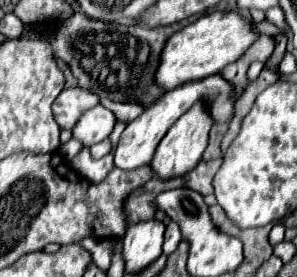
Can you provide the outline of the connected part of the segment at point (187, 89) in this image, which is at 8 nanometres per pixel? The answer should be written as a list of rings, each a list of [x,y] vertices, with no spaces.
[[[215,73],[215,75],[209,75],[201,81],[191,81],[191,83],[185,83],[177,89],[171,89],[169,93],[161,95],[153,105],[149,105],[137,119],[133,119],[131,123],[127,123],[125,131],[121,133],[121,139],[119,139],[119,145],[115,149],[115,167],[119,169],[135,169],[135,167],[141,167],[141,165],[149,165],[153,153],[155,153],[155,147],[157,143],[163,139],[163,135],[167,133],[167,129],[185,113],[189,111],[195,103],[205,103],[209,107],[209,113],[213,117],[215,123],[229,123],[231,117],[235,115],[235,105],[237,101],[241,99],[239,97],[233,97],[233,83],[229,83],[221,73]]]

